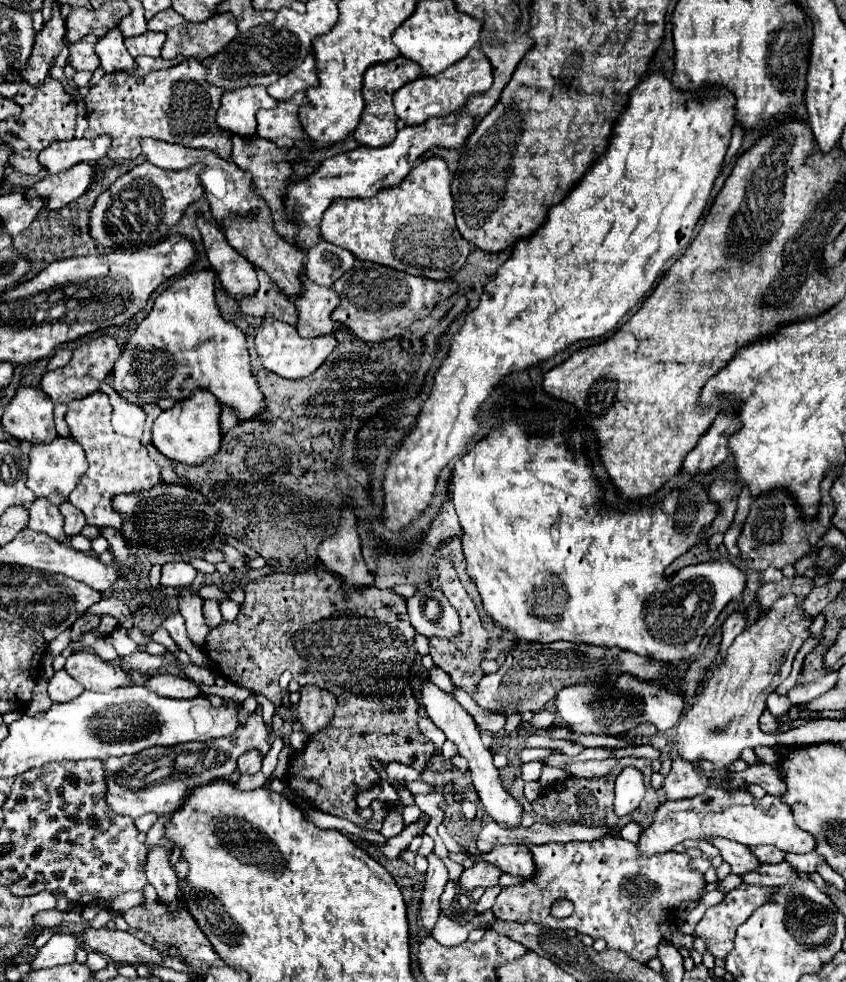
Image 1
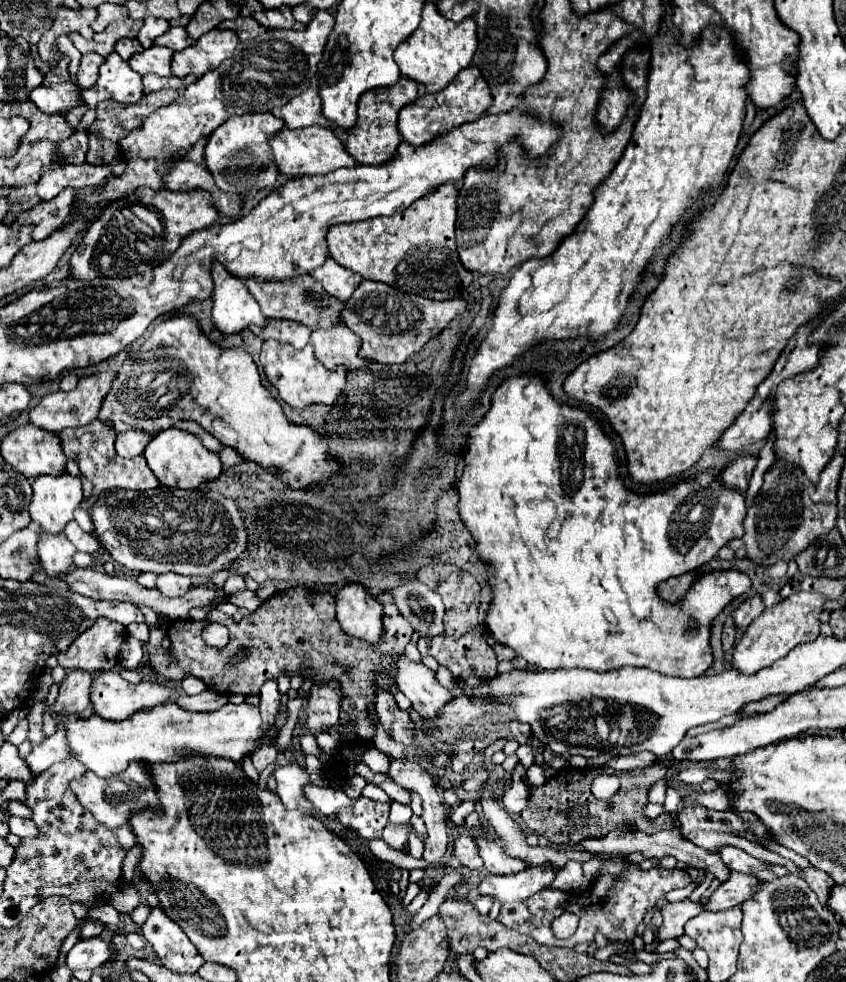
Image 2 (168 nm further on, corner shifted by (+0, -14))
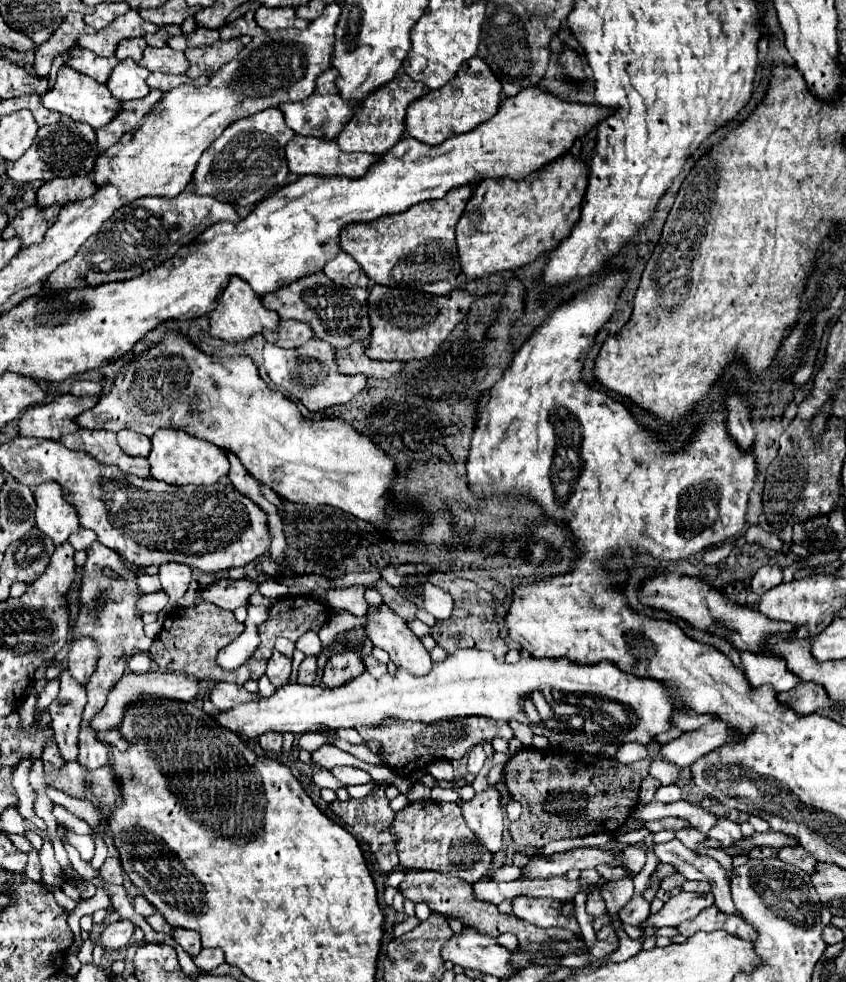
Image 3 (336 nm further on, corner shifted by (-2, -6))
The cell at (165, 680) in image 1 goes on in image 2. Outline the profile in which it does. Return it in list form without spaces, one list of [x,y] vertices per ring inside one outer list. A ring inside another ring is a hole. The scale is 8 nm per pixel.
[[[205,690],[197,696],[181,696],[177,700],[177,704],[185,710],[193,710],[193,712],[213,712],[219,710],[221,706],[225,706],[229,702],[227,694],[217,694],[215,690]]]

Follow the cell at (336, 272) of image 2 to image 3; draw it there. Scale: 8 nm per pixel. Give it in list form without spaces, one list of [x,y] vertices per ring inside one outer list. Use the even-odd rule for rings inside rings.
[[[339,252],[333,260],[329,260],[325,266],[323,266],[323,272],[337,284],[341,286],[347,286],[347,288],[355,288],[355,286],[361,286],[361,288],[367,288],[369,286],[369,278],[367,274],[361,270],[361,266],[345,252]]]

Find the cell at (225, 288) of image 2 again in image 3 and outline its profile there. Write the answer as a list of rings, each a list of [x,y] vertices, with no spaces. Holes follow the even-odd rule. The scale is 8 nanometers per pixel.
[[[231,276],[227,288],[223,290],[217,308],[211,312],[211,334],[217,338],[223,338],[227,342],[239,342],[245,340],[257,332],[261,332],[263,328],[269,330],[277,330],[279,324],[279,316],[267,308],[263,308],[261,298],[251,290],[251,286],[247,282],[243,282],[239,276]]]

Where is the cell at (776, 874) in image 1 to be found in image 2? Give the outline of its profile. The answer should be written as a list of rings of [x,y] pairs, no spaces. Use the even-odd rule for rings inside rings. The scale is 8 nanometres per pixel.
[[[731,872],[731,876],[725,882],[721,882],[721,886],[709,896],[709,902],[705,904],[705,910],[717,912],[717,910],[727,910],[727,908],[739,906],[759,886],[761,886],[761,882],[755,876],[741,874],[741,872]]]

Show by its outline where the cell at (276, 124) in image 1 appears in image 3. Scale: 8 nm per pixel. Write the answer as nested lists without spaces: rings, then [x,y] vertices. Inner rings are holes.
[[[301,136],[295,138],[285,146],[289,170],[303,176],[303,174],[317,174],[317,176],[347,176],[359,178],[367,172],[367,168],[375,162],[371,154],[343,154],[335,140],[323,140],[315,136]]]

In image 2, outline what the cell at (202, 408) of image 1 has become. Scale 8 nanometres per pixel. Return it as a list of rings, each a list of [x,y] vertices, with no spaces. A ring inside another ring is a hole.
[[[169,428],[161,434],[157,434],[145,448],[145,458],[149,468],[153,470],[153,474],[157,476],[157,480],[163,486],[169,488],[197,488],[205,482],[215,480],[221,474],[221,460],[215,452],[209,452],[197,436],[185,432],[185,430],[177,430],[177,428]]]

